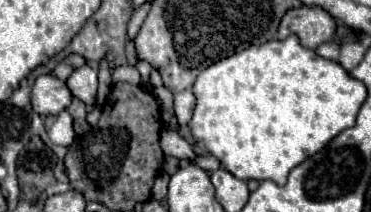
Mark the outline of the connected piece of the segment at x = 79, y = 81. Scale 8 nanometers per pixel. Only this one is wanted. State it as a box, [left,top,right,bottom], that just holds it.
[67,66,97,104]

